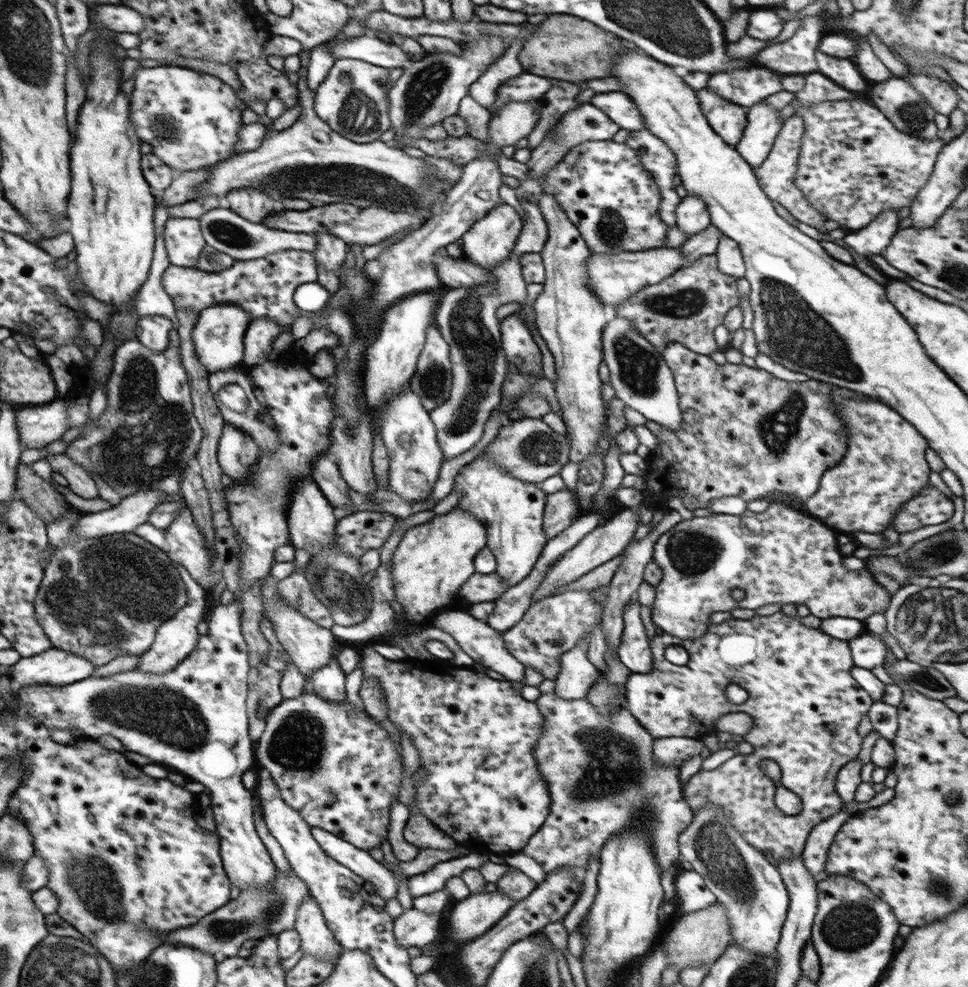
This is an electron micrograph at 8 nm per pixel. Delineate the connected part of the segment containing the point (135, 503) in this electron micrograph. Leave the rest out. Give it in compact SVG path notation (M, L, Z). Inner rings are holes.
M149 490L127 496L121 502L108 510L96 514L84 514L75 524L74 532L77 538L92 538L113 535L116 533L132 533L133 530L146 523L150 512L157 505L170 501L172 494L161 490Z

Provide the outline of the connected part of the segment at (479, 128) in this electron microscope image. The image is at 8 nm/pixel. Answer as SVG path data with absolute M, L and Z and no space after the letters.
M467 94L460 100L457 113L466 121L468 133L473 141L482 141L484 143L490 141L490 135L488 134L489 120L492 117L490 110L480 106L472 96Z

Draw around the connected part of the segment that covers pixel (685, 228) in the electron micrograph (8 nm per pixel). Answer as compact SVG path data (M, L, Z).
M686 196L677 204L676 210L676 226L691 237L711 225L708 209L705 207L704 201L697 196Z

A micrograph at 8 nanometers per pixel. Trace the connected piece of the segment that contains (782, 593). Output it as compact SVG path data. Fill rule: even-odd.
M776 500L771 502L768 510L762 513L746 512L746 514L740 514L740 516L730 516L730 514L712 514L711 516L700 516L700 518L694 517L692 520L682 520L680 523L676 523L670 530L667 530L662 536L657 538L655 544L655 550L653 551L653 560L660 566L663 572L660 584L655 586L655 599L653 607L651 608L651 619L656 627L661 628L662 632L677 636L681 639L697 639L700 638L712 624L711 614L715 612L729 612L734 608L760 608L765 604L795 604L804 605L808 607L808 610L818 618L832 618L832 617L846 617L851 619L858 619L864 622L866 618L876 614L877 612L885 612L889 607L889 601L891 595L888 594L886 589L882 587L873 577L873 574L866 568L860 570L848 570L844 565L845 556L840 550L840 544L837 541L837 531L832 527L822 523L816 518L811 517L806 513L799 505L789 503L787 500ZM734 588L741 588L745 592L744 599L738 601L735 600L730 594L730 590Z

